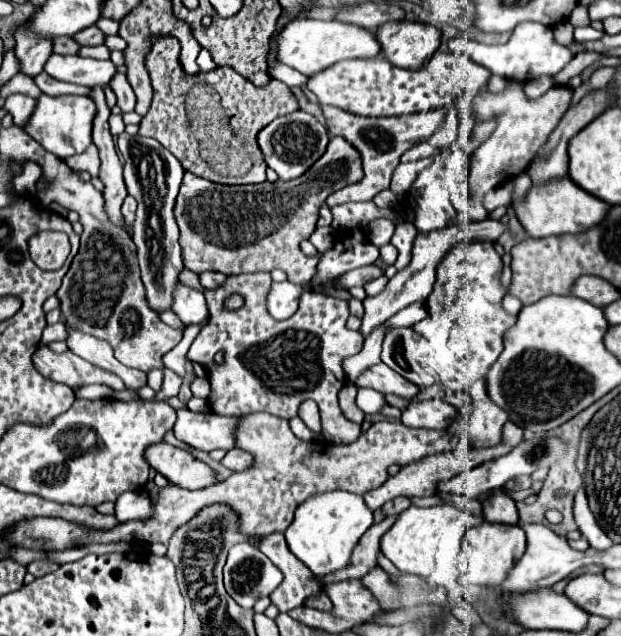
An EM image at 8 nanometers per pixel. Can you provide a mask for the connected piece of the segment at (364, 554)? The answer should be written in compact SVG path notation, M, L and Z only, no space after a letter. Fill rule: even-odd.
M390 515L380 523L374 523L366 535L362 537L362 541L358 543L358 547L352 553L352 565L344 571L338 571L330 577L322 577L322 583L332 583L332 581L342 581L342 579L354 579L354 577L364 577L370 569L374 569L378 565L378 557L382 555L380 551L380 539L384 537L386 529L390 529L390 525L396 521L398 515Z

